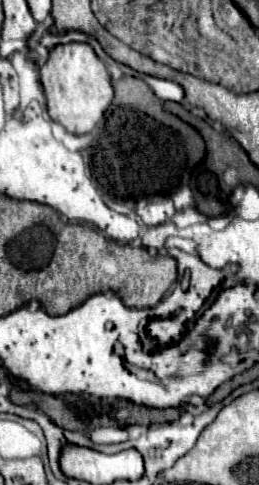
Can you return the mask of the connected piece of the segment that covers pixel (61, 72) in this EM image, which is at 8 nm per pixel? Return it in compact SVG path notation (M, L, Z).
M87 43L57 45L49 55L49 61L41 67L41 83L51 119L61 123L73 135L91 133L113 99L109 71Z

